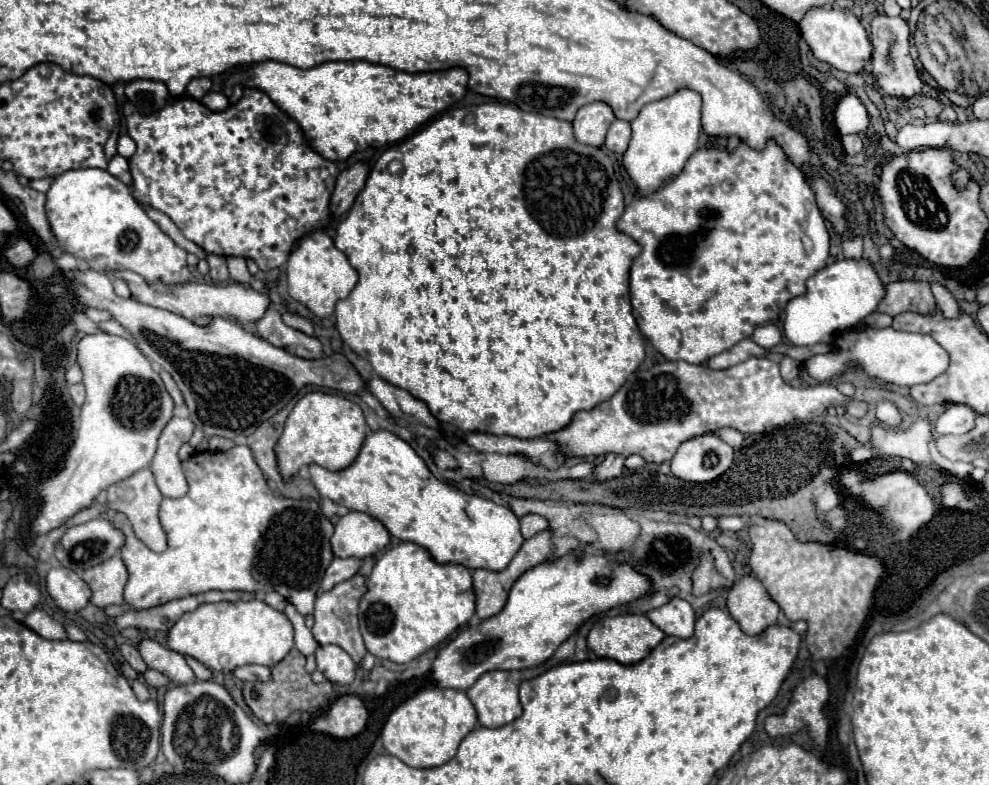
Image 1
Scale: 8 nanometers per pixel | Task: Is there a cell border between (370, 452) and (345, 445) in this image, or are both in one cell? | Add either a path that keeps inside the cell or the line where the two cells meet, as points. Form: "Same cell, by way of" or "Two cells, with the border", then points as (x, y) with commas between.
Two cells, with the border (305, 469), (310, 464), (317, 464), (331, 471), (347, 468), (358, 456), (367, 433), (371, 431)

